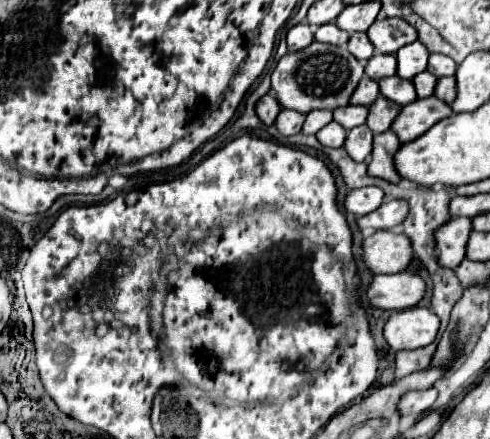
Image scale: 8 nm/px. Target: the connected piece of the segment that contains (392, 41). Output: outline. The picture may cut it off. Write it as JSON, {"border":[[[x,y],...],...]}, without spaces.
{"border":[[[383,18],[375,20],[367,36],[381,54],[395,54],[401,46],[417,40],[417,30],[403,18]]]}

